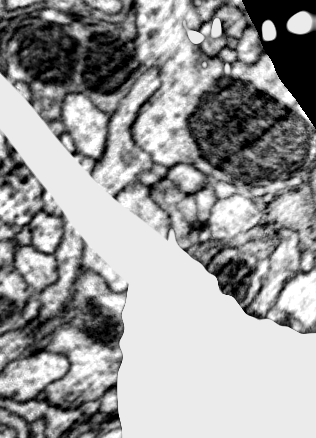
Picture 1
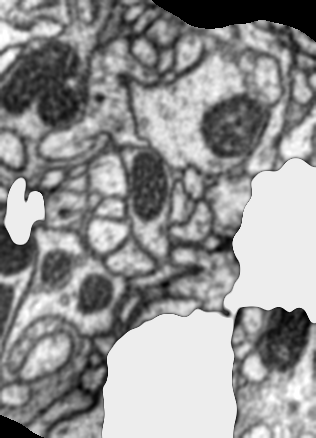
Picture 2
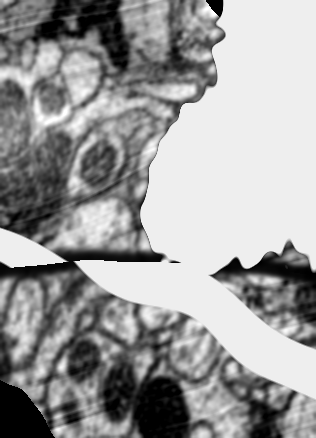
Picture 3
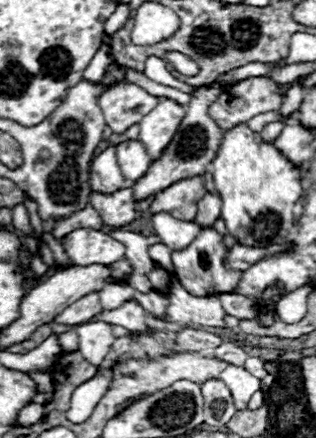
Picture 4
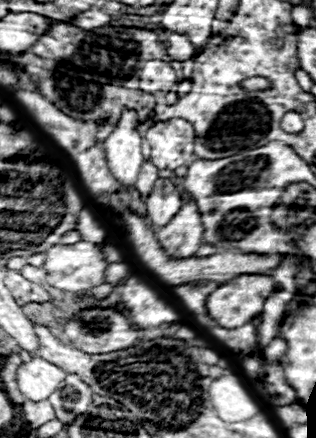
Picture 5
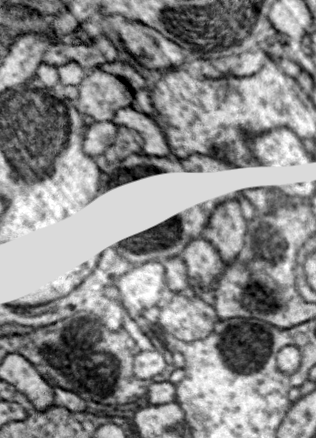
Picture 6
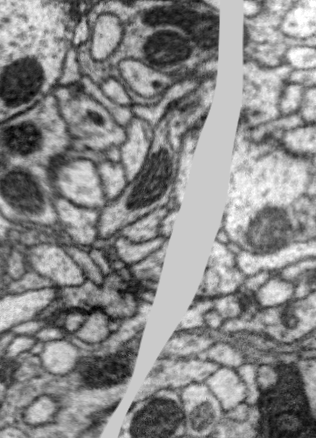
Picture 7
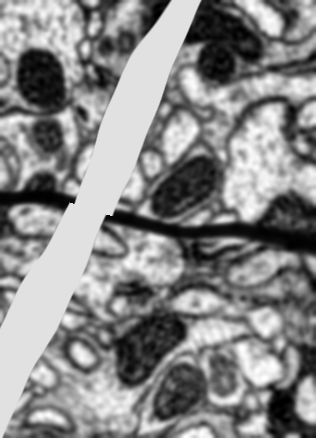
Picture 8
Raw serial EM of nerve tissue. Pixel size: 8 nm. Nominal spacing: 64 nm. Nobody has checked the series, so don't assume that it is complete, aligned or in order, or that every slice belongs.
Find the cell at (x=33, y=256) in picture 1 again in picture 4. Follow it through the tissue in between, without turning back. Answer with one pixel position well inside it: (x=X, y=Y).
(x=116, y=209)

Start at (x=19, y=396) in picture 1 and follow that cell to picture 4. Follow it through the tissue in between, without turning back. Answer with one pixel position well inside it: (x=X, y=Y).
(x=85, y=246)

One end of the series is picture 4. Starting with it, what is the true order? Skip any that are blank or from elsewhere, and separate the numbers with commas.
4, 7, 2, 8, 6, 5, 3, 1

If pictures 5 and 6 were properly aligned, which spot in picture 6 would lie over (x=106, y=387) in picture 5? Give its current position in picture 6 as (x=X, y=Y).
(x=171, y=9)

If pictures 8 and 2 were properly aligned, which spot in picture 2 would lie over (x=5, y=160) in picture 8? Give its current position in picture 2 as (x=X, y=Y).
(x=50, y=332)

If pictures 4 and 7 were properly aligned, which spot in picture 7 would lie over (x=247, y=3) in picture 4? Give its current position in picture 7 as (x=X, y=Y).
(x=210, y=7)

